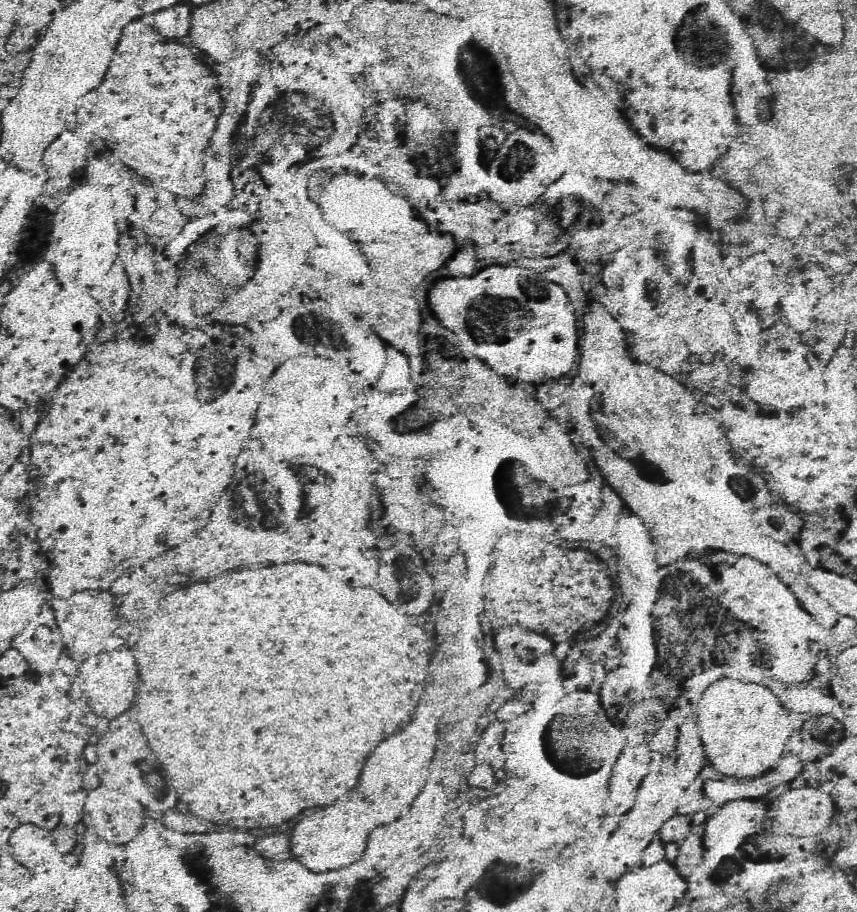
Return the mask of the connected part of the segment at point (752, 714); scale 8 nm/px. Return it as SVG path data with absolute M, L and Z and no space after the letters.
M720 679L706 687L696 727L708 761L726 777L756 777L772 769L782 757L784 743L792 733L788 713L770 689L734 679Z

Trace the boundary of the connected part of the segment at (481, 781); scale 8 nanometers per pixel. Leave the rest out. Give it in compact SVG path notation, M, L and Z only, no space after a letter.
M480 761L474 771L470 773L470 787L478 787L478 789L488 789L494 781L496 781L496 773L492 771L492 767L484 761Z

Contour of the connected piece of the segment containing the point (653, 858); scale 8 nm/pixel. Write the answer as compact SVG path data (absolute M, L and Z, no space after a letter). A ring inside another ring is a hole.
M654 837L652 839L652 843L646 847L646 851L644 851L644 857L642 857L642 865L646 865L646 867L650 867L650 865L654 865L654 863L658 863L658 861L662 861L664 859L664 853L662 853L662 845L660 845L660 841Z

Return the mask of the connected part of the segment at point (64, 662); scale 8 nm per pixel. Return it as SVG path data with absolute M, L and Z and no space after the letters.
M62 655L62 657L58 659L58 669L60 669L60 671L62 671L70 681L78 677L78 669L76 669L74 661L72 661L68 655Z

